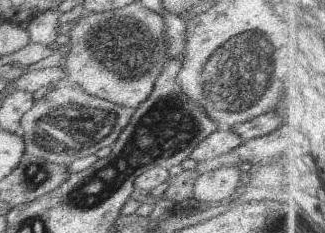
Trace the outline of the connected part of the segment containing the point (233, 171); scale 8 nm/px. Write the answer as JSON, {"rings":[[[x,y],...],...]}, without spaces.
{"rings":[[[244,164],[220,167],[199,174],[195,179],[191,194],[196,201],[202,201],[207,206],[225,202],[233,197],[236,181],[239,181]]]}

